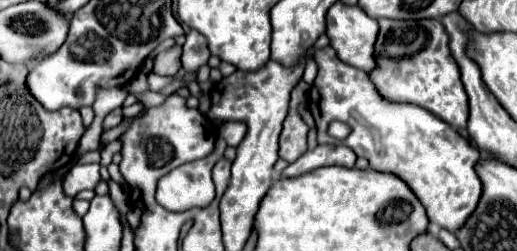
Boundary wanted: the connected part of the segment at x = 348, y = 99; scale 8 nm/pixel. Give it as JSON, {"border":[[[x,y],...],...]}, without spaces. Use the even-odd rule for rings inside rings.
{"border":[[[324,47],[320,51],[314,51],[314,59],[318,63],[318,75],[310,89],[310,111],[314,115],[314,121],[318,125],[318,143],[320,145],[346,145],[350,147],[358,157],[366,157],[370,161],[370,167],[376,171],[388,171],[394,175],[400,175],[410,189],[416,193],[420,203],[424,205],[430,223],[448,229],[456,233],[468,215],[472,215],[472,209],[476,209],[476,203],[480,201],[482,183],[476,173],[476,165],[480,163],[480,151],[462,137],[454,127],[438,119],[436,115],[428,113],[422,107],[408,105],[408,103],[388,103],[384,101],[368,75],[356,67],[350,67],[348,63],[340,61],[336,51],[332,47]],[[330,121],[342,121],[350,125],[350,135],[342,141],[330,137],[326,133],[326,127]]]}

